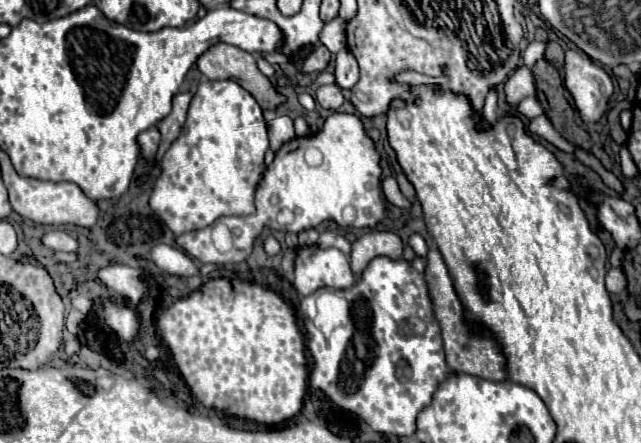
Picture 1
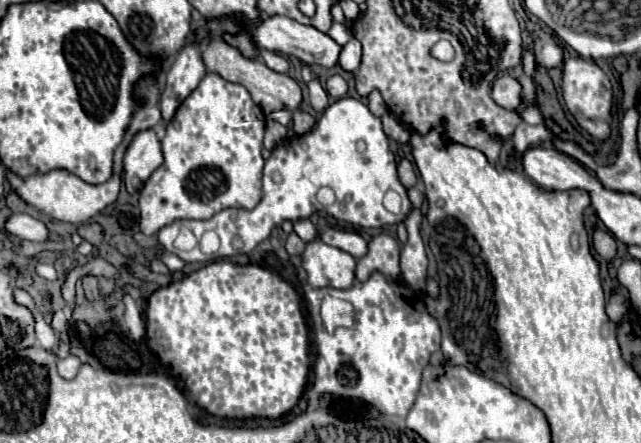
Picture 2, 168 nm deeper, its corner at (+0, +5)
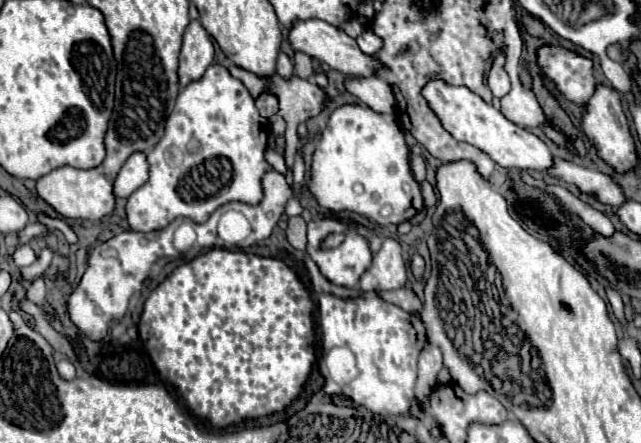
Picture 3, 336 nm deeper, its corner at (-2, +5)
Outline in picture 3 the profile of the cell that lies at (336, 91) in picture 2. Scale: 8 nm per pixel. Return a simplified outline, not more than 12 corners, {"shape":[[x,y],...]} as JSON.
{"shape":[[377,77],[345,79],[345,89],[377,113],[393,113],[391,87]]}

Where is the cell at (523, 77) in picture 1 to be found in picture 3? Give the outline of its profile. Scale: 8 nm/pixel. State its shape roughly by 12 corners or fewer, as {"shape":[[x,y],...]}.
{"shape":[[505,57],[493,61],[487,83],[495,97],[505,97],[511,89],[503,71]]}

